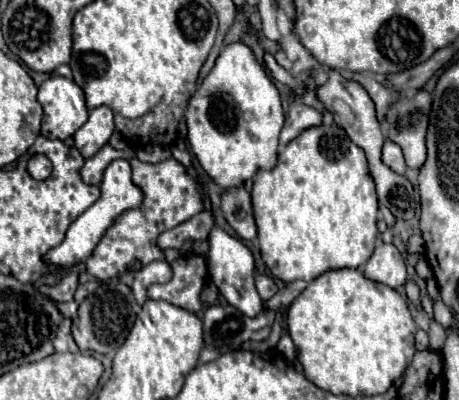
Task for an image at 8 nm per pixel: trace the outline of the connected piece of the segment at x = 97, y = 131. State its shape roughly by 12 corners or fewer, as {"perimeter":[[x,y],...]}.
{"perimeter":[[108,106],[90,112],[74,142],[84,158],[94,156],[112,136]]}

